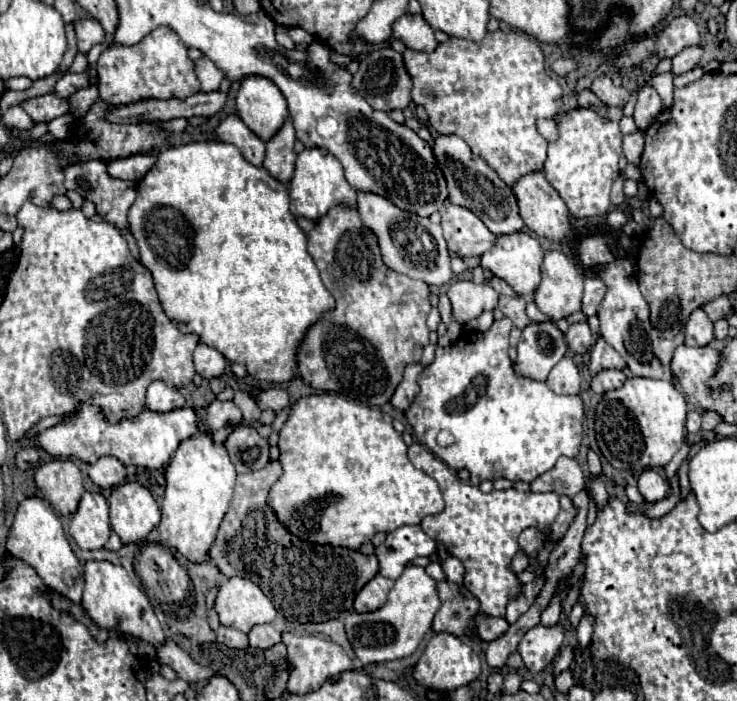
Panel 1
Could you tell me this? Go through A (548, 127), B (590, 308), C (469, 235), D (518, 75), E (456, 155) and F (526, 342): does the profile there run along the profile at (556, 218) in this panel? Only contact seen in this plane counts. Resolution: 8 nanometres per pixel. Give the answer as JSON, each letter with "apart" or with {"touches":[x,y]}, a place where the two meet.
{"A":"apart","B":"apart","C":"apart","D":{"touches":[525,174]},"E":{"touches":[517,205]},"F":"apart"}

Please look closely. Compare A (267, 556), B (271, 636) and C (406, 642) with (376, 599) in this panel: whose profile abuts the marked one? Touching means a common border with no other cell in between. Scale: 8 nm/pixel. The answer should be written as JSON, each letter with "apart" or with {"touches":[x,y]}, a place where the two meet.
{"A":{"touches":[361,589]},"B":"apart","C":{"touches":[380,606]}}

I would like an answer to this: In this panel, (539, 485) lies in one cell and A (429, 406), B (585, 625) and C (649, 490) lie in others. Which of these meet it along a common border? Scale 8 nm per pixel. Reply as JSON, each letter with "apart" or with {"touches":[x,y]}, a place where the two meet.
{"A":{"touches":[553,466]},"B":"apart","C":"apart"}

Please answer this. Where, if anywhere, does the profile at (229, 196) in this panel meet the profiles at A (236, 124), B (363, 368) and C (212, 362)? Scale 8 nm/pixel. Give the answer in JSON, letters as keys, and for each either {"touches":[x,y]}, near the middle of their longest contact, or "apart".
{"A":{"touches":[241,153]},"B":{"touches":[324,312]},"C":{"touches":[216,349]}}

